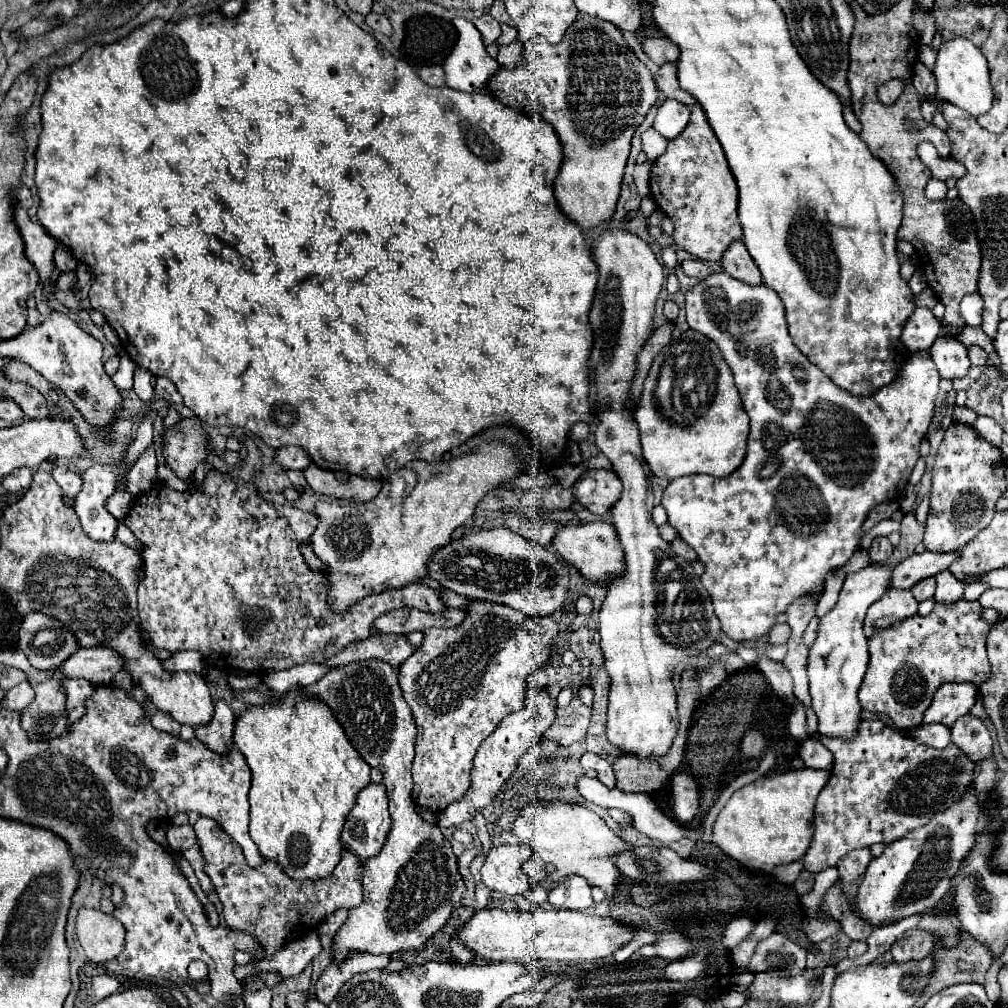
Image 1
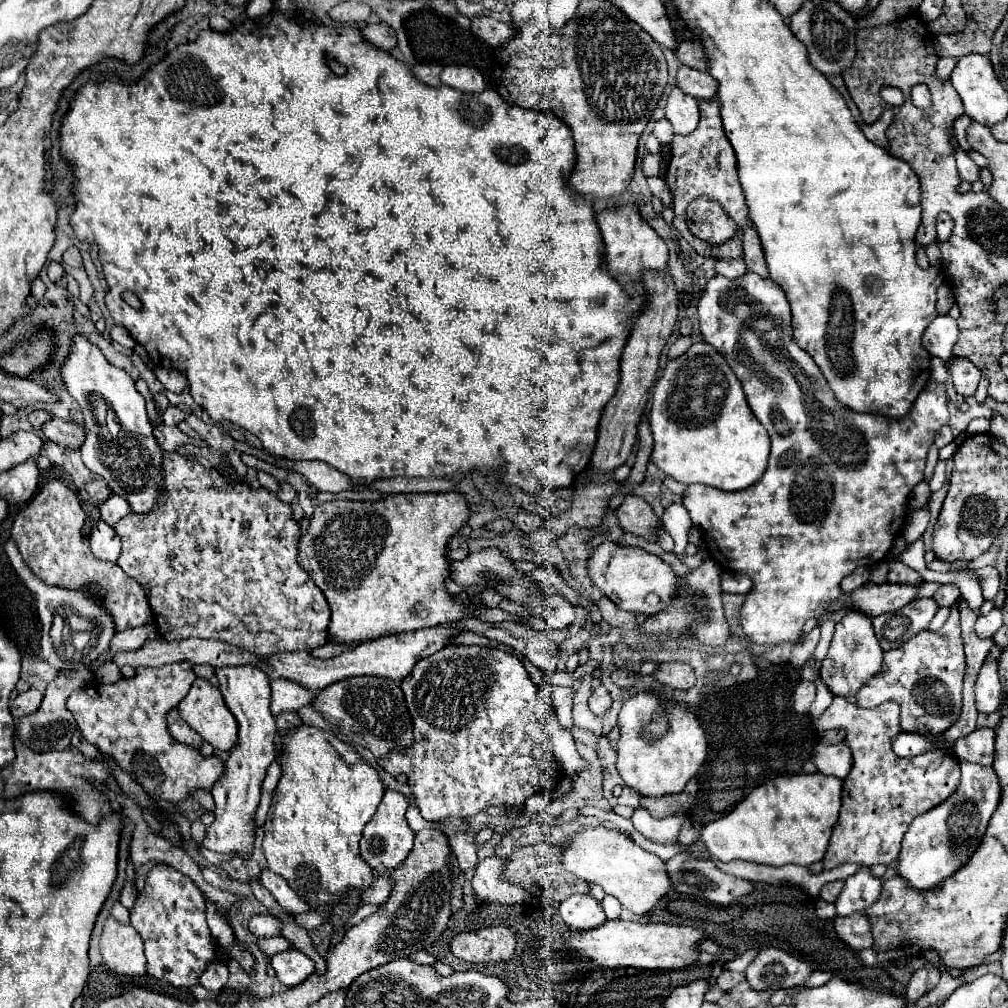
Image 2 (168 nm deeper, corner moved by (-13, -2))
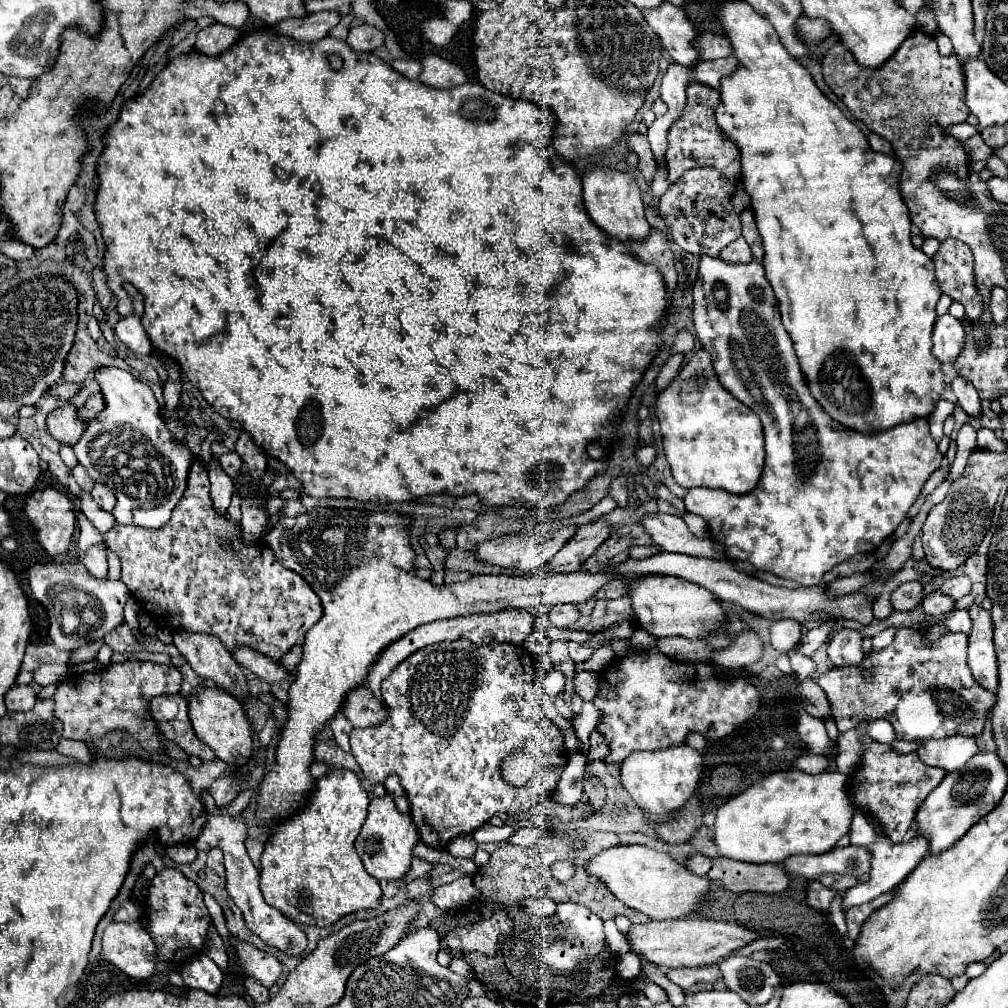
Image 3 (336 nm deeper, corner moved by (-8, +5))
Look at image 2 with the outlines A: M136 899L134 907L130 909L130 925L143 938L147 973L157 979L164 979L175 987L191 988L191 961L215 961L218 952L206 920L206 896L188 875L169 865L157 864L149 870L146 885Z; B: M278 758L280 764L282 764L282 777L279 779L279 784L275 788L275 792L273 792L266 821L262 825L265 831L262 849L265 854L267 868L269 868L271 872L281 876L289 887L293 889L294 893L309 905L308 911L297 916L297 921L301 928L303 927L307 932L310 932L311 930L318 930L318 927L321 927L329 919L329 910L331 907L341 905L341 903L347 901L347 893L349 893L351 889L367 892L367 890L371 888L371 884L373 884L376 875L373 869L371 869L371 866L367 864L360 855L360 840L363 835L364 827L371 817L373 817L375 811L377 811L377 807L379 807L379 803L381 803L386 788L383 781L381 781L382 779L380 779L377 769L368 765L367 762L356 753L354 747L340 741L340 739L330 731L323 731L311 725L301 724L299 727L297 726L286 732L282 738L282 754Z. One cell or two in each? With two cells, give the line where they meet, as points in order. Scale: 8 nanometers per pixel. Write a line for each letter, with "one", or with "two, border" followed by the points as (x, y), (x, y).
A: one
B: one

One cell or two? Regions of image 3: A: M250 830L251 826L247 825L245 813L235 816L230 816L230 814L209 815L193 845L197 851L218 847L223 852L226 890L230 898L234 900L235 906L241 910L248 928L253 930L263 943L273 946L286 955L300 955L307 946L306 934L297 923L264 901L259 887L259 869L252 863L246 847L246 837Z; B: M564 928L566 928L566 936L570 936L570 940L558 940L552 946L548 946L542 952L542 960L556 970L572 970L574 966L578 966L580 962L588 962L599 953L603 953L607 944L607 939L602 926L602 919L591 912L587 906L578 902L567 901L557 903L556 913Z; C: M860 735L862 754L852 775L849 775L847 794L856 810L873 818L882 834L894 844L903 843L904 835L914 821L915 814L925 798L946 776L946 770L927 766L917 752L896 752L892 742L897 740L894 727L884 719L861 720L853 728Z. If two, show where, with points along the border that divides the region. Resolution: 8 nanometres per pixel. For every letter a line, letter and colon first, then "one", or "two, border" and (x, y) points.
A: one
B: one
C: two, border (873, 719), (868, 726), (867, 734), (871, 739), (889, 745)

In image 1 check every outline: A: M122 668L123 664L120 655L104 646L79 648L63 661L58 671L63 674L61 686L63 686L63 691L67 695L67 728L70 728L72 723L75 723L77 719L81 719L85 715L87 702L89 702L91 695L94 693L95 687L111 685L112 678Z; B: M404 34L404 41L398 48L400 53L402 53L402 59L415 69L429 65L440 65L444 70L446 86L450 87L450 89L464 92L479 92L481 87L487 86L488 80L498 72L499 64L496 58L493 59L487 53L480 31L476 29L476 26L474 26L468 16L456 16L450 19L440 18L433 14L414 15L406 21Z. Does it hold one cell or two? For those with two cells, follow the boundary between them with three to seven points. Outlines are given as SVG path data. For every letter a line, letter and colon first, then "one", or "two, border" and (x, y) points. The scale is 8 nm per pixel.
A: two, border (63, 678), (82, 677), (95, 686)
B: two, border (452, 19), (453, 27), (458, 35), (453, 48), (445, 57), (441, 66)

